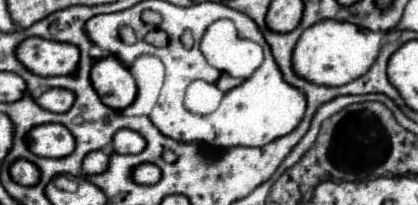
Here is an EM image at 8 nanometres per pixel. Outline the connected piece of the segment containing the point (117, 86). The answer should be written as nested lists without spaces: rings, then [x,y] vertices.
[[[115,56],[97,60],[91,70],[91,80],[97,94],[109,108],[123,110],[135,100],[135,78],[127,70],[127,66]]]

